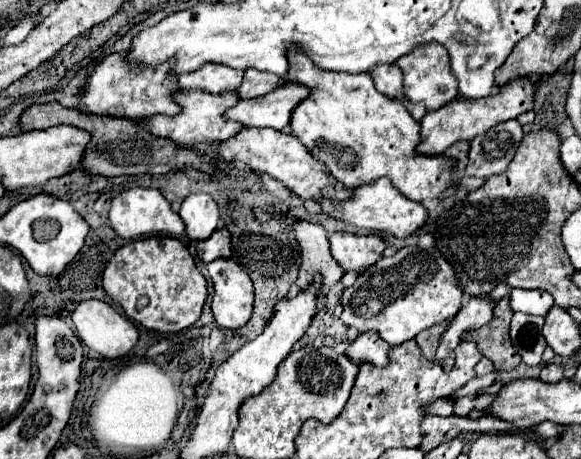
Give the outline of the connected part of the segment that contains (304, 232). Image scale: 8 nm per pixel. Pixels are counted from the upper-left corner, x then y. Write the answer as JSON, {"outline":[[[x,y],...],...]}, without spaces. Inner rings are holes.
{"outline":[[[296,222],[294,230],[302,246],[302,266],[296,286],[298,290],[306,290],[312,284],[314,274],[320,274],[322,284],[318,298],[322,300],[328,294],[328,290],[344,276],[344,270],[340,270],[338,262],[334,262],[330,254],[330,244],[324,226],[310,222]]]}

